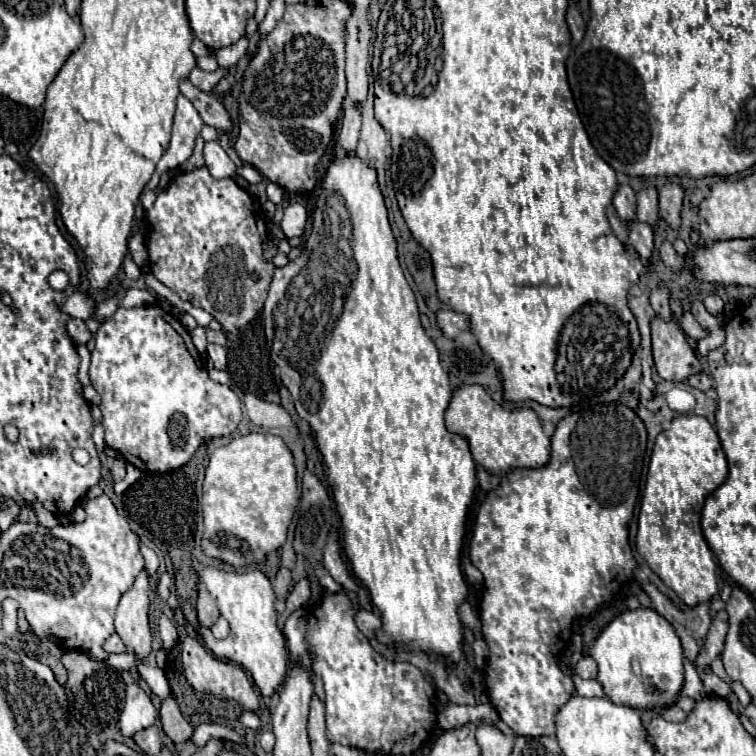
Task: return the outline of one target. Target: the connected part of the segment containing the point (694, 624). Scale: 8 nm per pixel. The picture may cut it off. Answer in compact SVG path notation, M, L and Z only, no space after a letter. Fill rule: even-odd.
M637 581L641 585L641 589L649 595L651 599L651 605L653 609L663 615L677 631L681 643L683 643L683 651L685 651L685 657L695 661L697 653L701 651L703 647L703 641L705 641L705 633L711 625L711 613L709 613L709 601L705 603L699 603L695 607L691 607L691 613L689 611L681 611L673 605L673 601L663 595L653 583L647 583L647 581Z

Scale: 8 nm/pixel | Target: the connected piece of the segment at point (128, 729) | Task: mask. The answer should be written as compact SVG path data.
M137 683L127 685L125 707L123 707L121 719L119 719L121 735L133 737L137 731L151 727L155 723L155 719L157 719L157 711L155 711L149 695L141 689L141 685L137 685Z

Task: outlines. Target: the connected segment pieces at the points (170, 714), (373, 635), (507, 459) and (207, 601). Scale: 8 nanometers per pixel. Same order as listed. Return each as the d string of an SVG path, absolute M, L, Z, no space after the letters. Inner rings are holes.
M167 697L161 703L159 709L159 719L161 719L161 727L165 731L165 735L173 741L173 743L185 743L187 739L191 739L193 735L193 727L183 719L177 703L173 697Z
M359 611L355 621L367 639L377 639L377 631L381 629L381 619L377 615L373 615L369 611Z
M461 385L453 393L453 399L451 399L447 413L445 413L445 423L451 433L459 433L459 435L467 437L473 459L481 467L485 467L489 473L503 475L515 467L543 467L549 461L549 437L543 433L543 427L541 427L537 413L531 407L505 411L497 401L491 399L491 395L481 385Z
M203 585L199 587L199 599L197 599L197 619L201 625L211 627L219 617L219 609L215 605L215 601L211 599L211 595L207 593L207 589L203 589Z

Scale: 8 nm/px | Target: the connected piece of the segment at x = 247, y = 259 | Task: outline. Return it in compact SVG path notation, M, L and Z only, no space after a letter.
M205 167L173 177L169 187L157 193L153 207L147 211L147 251L153 275L165 287L175 291L179 297L189 299L193 305L197 301L205 311L217 311L213 315L227 333L245 331L249 321L263 307L263 291L267 295L275 269L273 263L261 259L265 235L265 215L259 203L253 201L245 189L237 187L231 177L213 179Z

